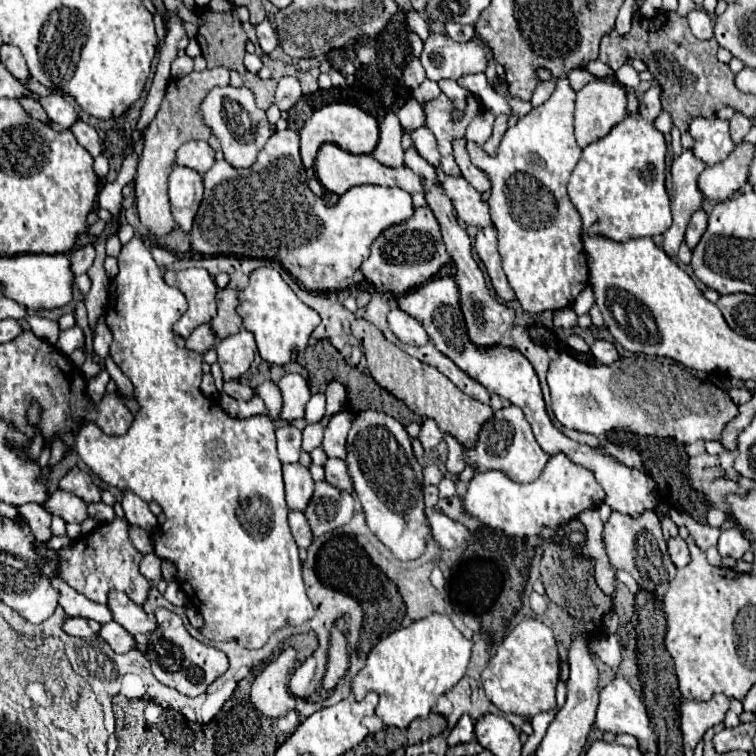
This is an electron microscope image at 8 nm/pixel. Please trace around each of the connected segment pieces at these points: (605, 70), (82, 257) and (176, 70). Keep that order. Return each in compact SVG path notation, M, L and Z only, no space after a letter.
M591 60L591 62L587 62L587 64L585 64L585 70L587 70L589 74L597 76L597 78L603 78L603 76L607 76L607 74L613 74L613 70L611 70L607 64L599 62L599 60Z
M85 244L77 250L71 250L69 256L71 256L71 272L85 274L95 260L95 248L93 248L93 244Z
M177 56L175 62L171 64L171 76L173 78L183 78L193 70L193 60L189 56Z

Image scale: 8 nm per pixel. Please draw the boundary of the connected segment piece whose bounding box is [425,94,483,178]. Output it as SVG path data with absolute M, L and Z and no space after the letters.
M439 94L437 98L433 98L431 102L425 104L425 126L435 134L437 144L439 144L439 152L441 152L441 168L445 174L451 174L453 178L461 176L461 170L455 164L453 152L451 152L451 140L461 136L465 132L465 128L469 126L469 122L481 114L481 98L469 94L467 102L465 102L465 110L459 118L455 118L457 110L451 102L451 98L447 98L445 94Z

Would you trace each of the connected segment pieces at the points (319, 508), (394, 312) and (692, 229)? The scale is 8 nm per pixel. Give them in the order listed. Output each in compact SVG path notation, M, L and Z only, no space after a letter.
M325 480L315 482L315 492L305 510L313 538L347 524L353 516L353 504L355 498L351 494L331 486Z
M393 306L387 314L387 322L389 322L389 328L391 332L401 340L401 342L407 342L407 344L413 344L413 346L423 346L429 342L427 338L427 332L423 330L423 326L411 318L407 312L399 310L397 306Z
M697 210L691 216L691 222L689 222L687 234L685 234L685 242L687 242L687 246L691 250L697 246L697 242L701 240L701 236L703 236L705 230L707 230L707 214L705 214L705 210Z

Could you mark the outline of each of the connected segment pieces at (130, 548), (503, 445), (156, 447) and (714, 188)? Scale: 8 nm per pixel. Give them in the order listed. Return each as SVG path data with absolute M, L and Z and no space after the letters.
M115 518L109 524L101 524L97 532L87 534L81 540L83 548L59 550L61 556L61 578L75 588L79 594L93 602L105 604L109 590L123 590L135 604L143 604L149 592L149 580L139 572L139 562L143 554L133 546L129 538L129 522L125 518Z
M513 404L507 408L501 408L499 412L493 414L493 418L489 418L483 424L477 446L473 450L467 450L467 456L469 456L467 464L475 466L479 472L503 470L517 482L537 480L549 460L549 454L545 450L541 450L541 446L537 444L537 440L531 432L531 426L525 420L521 408L517 408Z
M133 236L127 244L123 244L123 248L119 252L119 274L111 280L111 286L109 286L109 308L105 312L105 318L107 318L107 326L111 328L111 334L113 334L113 342L111 342L113 362L131 380L133 396L135 396L135 400L139 404L139 414L135 414L127 434L123 434L123 436L108 436L95 423L87 422L77 432L75 446L77 446L77 452L79 452L81 460L97 476L101 476L109 486L115 486L121 492L131 490L139 498L153 500L153 502L157 502L163 508L163 514L165 514L167 520L165 520L163 526L159 526L153 532L155 554L159 558L169 560L169 562L173 562L177 566L177 582L179 582L179 586L187 594L189 602L197 606L199 614L205 620L205 624L201 628L201 634L207 640L211 640L211 642L225 642L229 638L235 638L235 640L241 640L247 648L261 648L275 630L279 630L279 628L283 628L287 624L291 624L291 626L303 624L303 622L307 622L313 616L313 604L307 598L305 584L301 580L301 562L299 562L297 544L295 544L295 540L293 540L293 536L289 532L289 526L287 526L287 510L289 508L285 504L285 494L283 494L285 490L283 490L283 476L281 476L281 462L279 462L277 450L275 450L275 426L273 426L273 422L267 416L251 416L251 418L245 418L245 420L229 418L221 410L221 406L217 402L209 400L201 392L199 384L201 384L201 376L203 376L203 372L201 372L203 356L197 354L197 352L191 352L191 350L177 348L177 344L173 342L173 324L183 316L185 310L187 310L185 294L179 288L173 288L173 286L165 284L165 280L161 276L161 270L159 270L157 262L153 260L149 248L143 244L143 240Z
M741 142L735 150L719 164L707 166L697 180L699 190L709 200L727 200L747 182L747 166L753 158L755 146Z

